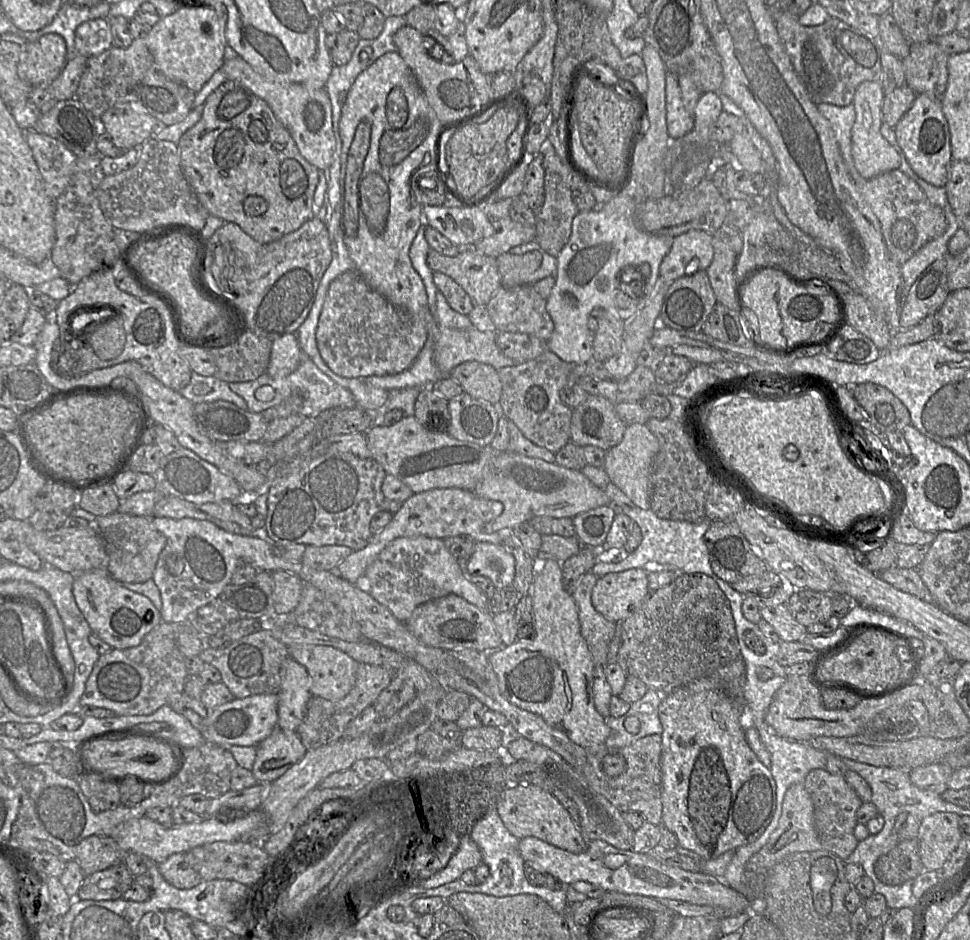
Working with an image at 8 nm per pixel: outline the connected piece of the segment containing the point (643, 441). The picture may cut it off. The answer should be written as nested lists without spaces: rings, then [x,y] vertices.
[[[632,424],[626,427],[620,444],[610,448],[605,453],[603,469],[621,491],[641,509],[651,507],[651,464],[659,450],[655,435],[646,424]]]

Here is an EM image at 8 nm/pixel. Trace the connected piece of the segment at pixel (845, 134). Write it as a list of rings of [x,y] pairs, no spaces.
[[[823,103],[817,107],[819,112],[830,122],[835,132],[841,154],[855,186],[856,184],[862,184],[869,180],[862,178],[853,164],[851,130],[856,118],[854,105],[851,103],[847,106],[840,107]]]

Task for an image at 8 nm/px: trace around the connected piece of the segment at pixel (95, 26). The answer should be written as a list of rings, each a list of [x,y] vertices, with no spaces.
[[[97,18],[79,25],[75,31],[75,52],[86,57],[96,56],[112,46],[107,18]]]

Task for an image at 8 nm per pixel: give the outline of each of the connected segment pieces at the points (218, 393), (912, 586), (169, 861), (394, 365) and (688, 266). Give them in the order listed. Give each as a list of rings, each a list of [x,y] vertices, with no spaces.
[[[193,372],[189,385],[179,393],[193,404],[223,400],[247,409],[245,400],[216,376],[201,376]]]
[[[895,565],[879,574],[882,580],[891,584],[896,589],[916,596],[925,602],[934,603],[934,599],[923,583],[918,569],[900,568]]]
[[[188,852],[172,854],[158,864],[158,870],[170,885],[178,889],[190,889],[202,881],[200,875],[188,862]]]
[[[347,271],[329,285],[316,329],[321,358],[338,376],[365,378],[398,374],[409,368],[427,341],[421,317],[400,309],[373,290],[357,271]]]
[[[690,230],[673,238],[669,252],[659,267],[664,283],[706,270],[713,259],[712,234],[703,230]]]

